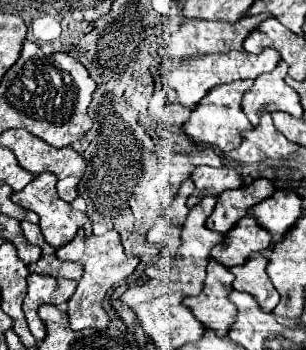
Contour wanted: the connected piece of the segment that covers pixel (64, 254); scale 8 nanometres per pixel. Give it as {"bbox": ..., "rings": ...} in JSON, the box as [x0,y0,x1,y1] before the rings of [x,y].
{"bbox":[57,230,139,330],"rings":[[[109,230],[103,236],[85,236],[83,232],[77,232],[73,242],[69,242],[67,246],[57,250],[57,258],[59,260],[77,260],[85,266],[85,274],[81,276],[75,294],[67,302],[69,304],[67,314],[69,314],[69,320],[71,320],[71,328],[73,330],[83,330],[83,328],[105,330],[109,316],[105,314],[101,302],[103,302],[103,298],[105,298],[105,294],[111,286],[125,282],[135,272],[139,260],[125,256],[119,232],[115,232],[115,230]]]}

